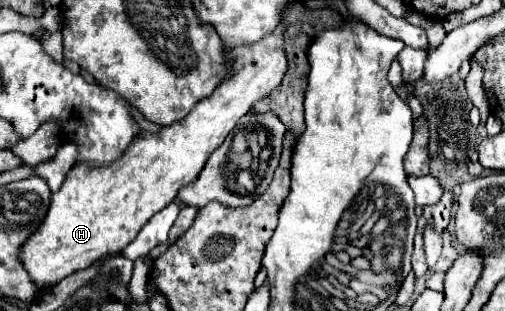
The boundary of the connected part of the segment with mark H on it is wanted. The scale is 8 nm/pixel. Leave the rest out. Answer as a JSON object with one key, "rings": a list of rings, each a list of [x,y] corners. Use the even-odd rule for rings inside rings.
{"rings":[[[280,23],[272,35],[264,37],[264,41],[258,41],[256,45],[250,47],[228,49],[226,55],[228,61],[234,63],[232,77],[228,77],[222,85],[218,85],[210,97],[198,101],[198,105],[188,113],[188,117],[168,127],[160,127],[160,133],[148,133],[148,131],[140,133],[140,137],[136,137],[136,141],[128,147],[128,153],[124,153],[124,157],[120,157],[120,161],[116,161],[112,169],[92,169],[92,173],[88,173],[88,169],[68,171],[68,177],[64,179],[60,191],[52,195],[52,203],[48,207],[44,221],[34,231],[34,235],[30,235],[28,241],[24,241],[24,245],[20,247],[20,263],[24,265],[30,281],[38,289],[52,287],[60,283],[64,277],[72,275],[74,271],[86,269],[98,259],[104,259],[106,255],[122,253],[124,247],[130,241],[134,241],[142,225],[154,213],[172,203],[182,185],[188,185],[198,177],[212,151],[224,143],[226,135],[234,129],[238,119],[250,111],[252,103],[268,97],[272,89],[280,85],[284,69],[288,67],[284,53],[284,25]]]}

